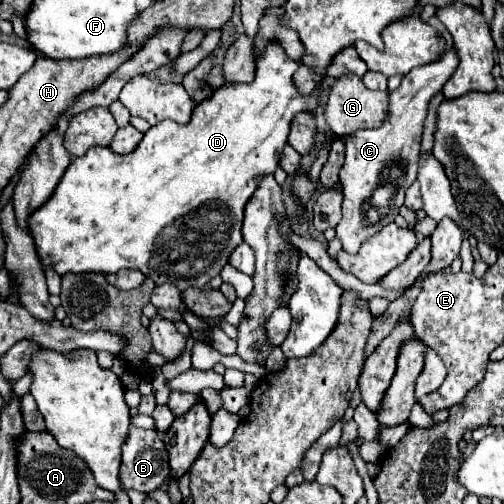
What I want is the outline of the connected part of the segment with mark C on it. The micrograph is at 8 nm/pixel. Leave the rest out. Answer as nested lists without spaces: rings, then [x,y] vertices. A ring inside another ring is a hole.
[[[455,48],[447,50],[439,60],[435,60],[429,66],[419,66],[415,72],[411,70],[407,76],[403,76],[401,86],[395,92],[389,92],[389,118],[381,128],[373,130],[359,130],[351,134],[345,142],[345,162],[339,172],[339,182],[343,190],[343,220],[335,228],[337,238],[343,244],[343,250],[347,254],[355,254],[361,248],[361,242],[375,236],[382,229],[381,223],[370,226],[363,224],[365,218],[365,204],[369,202],[375,188],[383,184],[381,174],[383,170],[391,168],[399,162],[399,168],[403,170],[403,178],[399,178],[399,187],[393,196],[393,206],[398,209],[404,204],[405,192],[417,178],[417,160],[419,160],[419,146],[421,146],[423,122],[427,116],[427,106],[431,98],[441,92],[443,84],[453,76],[455,66],[459,66],[459,56]],[[403,160],[403,162],[401,162]]]

